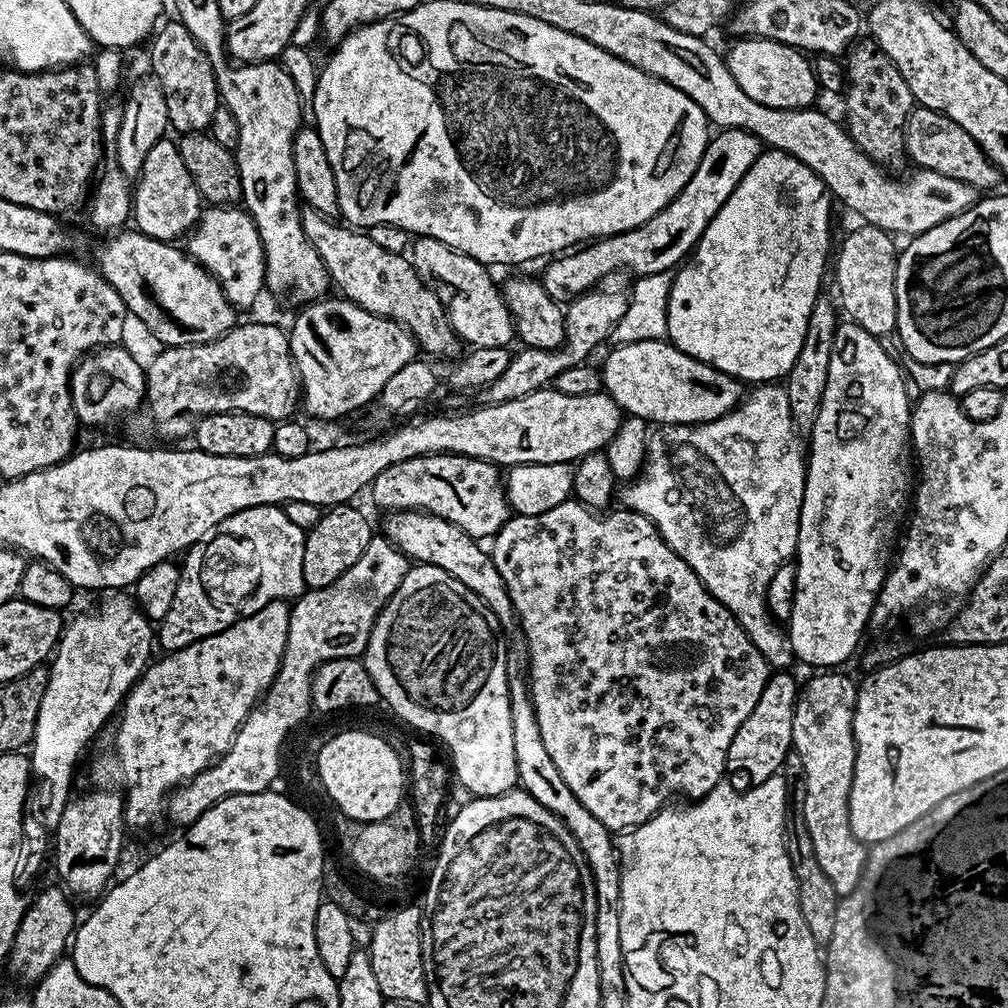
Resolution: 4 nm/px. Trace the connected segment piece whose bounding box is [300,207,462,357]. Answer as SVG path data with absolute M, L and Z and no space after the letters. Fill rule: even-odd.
M310 207L301 211L300 221L302 230L306 230L306 238L310 238L314 250L318 250L326 266L329 281L335 291L336 288L340 291L337 293L343 299L353 300L362 306L362 310L370 310L370 314L403 324L416 339L419 351L429 352L424 353L429 357L452 356L462 348L460 337L448 321L448 309L441 293L421 280L407 255L382 250L382 246L378 246L378 242L371 240L363 231L353 230Z

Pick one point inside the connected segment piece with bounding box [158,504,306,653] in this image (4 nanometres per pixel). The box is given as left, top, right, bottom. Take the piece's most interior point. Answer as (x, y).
(252, 558)

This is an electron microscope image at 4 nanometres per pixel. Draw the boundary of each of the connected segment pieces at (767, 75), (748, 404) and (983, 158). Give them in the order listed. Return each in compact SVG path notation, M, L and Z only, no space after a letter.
M740 38L726 52L726 63L734 82L762 106L775 108L810 108L815 105L818 85L816 73L809 57L799 48L791 48L777 40L757 40Z
M764 382L747 393L732 411L727 412L722 418L711 420L705 424L666 424L657 427L648 437L648 449L644 455L644 466L640 469L639 476L627 485L624 492L625 509L642 514L654 522L654 526L662 534L664 541L677 552L683 560L698 574L698 578L706 586L706 590L746 630L750 642L758 646L758 650L764 655L769 665L776 670L784 670L789 667L788 663L793 663L791 647L786 639L786 632L779 623L769 615L767 606L767 586L774 576L774 572L783 564L789 563L795 557L796 543L798 542L798 526L800 525L800 515L802 514L802 498L804 497L804 474L806 471L806 452L800 449L801 437L796 431L796 424L792 421L790 414L790 398L786 398L786 390L776 382Z
M915 107L905 124L905 149L910 160L914 160L917 167L929 168L938 174L946 174L946 178L958 178L958 182L966 182L971 188L977 190L992 190L996 183L1002 180L999 168L996 167L986 153L980 149L978 142L974 142L974 138L970 138L970 134L966 134L966 130L962 130L962 126L958 126L958 122L954 122L950 118L946 118L941 112L935 112L929 108Z

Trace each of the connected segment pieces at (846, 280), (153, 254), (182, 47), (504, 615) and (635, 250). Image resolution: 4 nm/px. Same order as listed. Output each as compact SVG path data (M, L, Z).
M861 223L844 240L840 253L835 253L836 288L840 291L839 307L851 323L862 326L870 335L884 338L887 332L896 332L896 302L898 281L896 278L896 258L898 244L891 235L875 228L872 224Z
M120 230L112 236L96 252L95 267L101 276L118 290L118 298L122 298L125 308L133 317L137 316L158 339L161 345L169 348L181 348L187 344L205 344L235 328L238 323L237 309L224 296L222 286L197 260L193 260L183 247L167 240L155 240L143 236L135 230Z
M173 22L173 24L161 23L151 37L151 44L152 68L150 68L150 72L162 86L162 94L166 94L166 114L168 115L169 125L173 129L177 128L177 133L180 134L208 132L212 127L214 110L221 107L222 104L220 91L216 85L216 75L212 72L210 66L210 58L206 58L202 46L198 46L194 34L190 34L190 30L186 30L186 26L179 22Z
M390 512L383 517L383 535L388 541L407 556L409 561L416 564L429 564L438 566L438 570L446 570L454 578L458 578L482 602L486 602L488 609L496 615L501 628L505 633L515 633L518 628L514 604L510 602L510 594L506 590L506 582L502 582L502 574L494 566L491 555L486 551L483 543L477 542L466 530L454 526L454 522L446 522L442 518L433 516L426 512Z
M737 128L719 129L709 139L702 162L698 162L698 170L690 174L690 182L686 182L686 186L682 186L678 195L661 212L654 214L654 218L629 232L605 236L587 246L577 247L571 254L549 259L542 277L546 294L557 302L567 302L607 281L604 280L607 276L623 268L633 272L636 278L675 269L695 249L714 214L722 210L726 198L730 198L738 182L746 178L746 170L754 166L761 151L761 142L754 134Z

